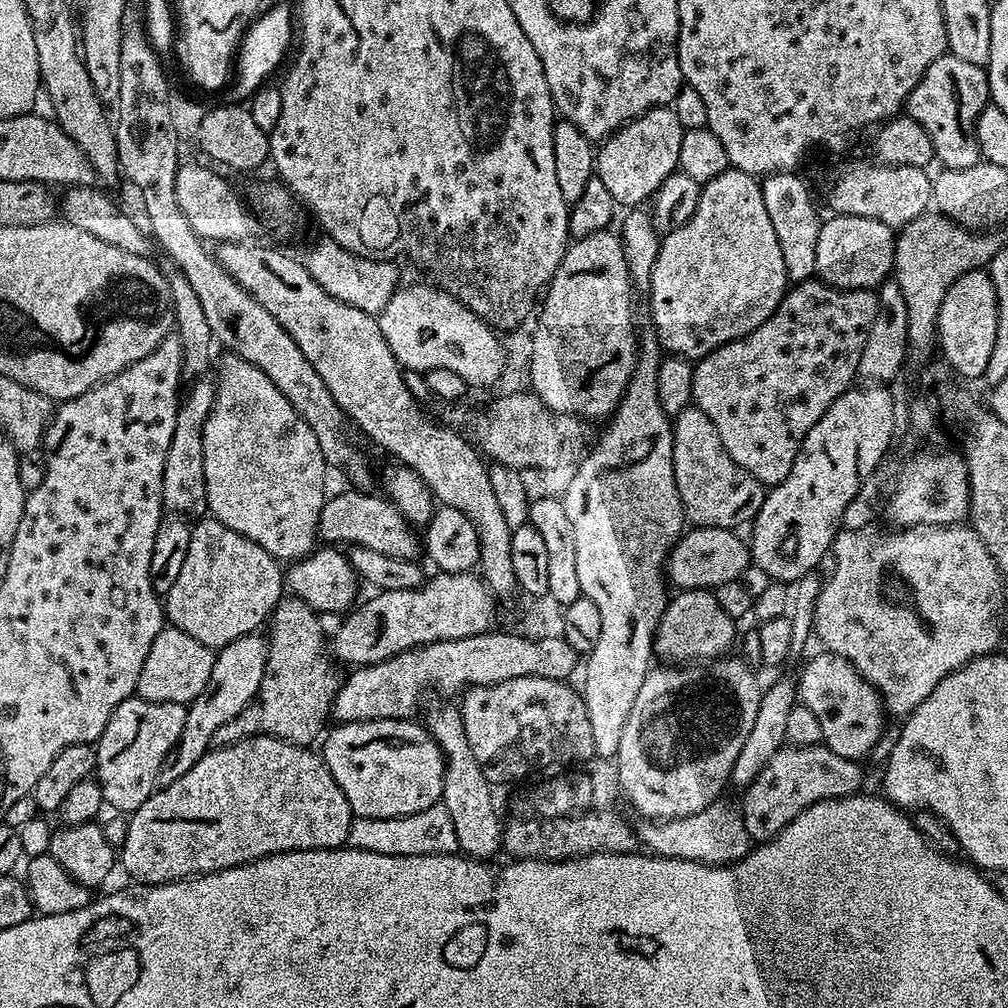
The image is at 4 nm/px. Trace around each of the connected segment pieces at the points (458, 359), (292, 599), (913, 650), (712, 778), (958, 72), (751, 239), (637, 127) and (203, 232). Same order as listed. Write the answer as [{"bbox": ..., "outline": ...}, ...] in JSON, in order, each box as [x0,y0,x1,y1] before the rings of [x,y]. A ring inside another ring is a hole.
[{"bbox":[378,284,504,386],"outline":[[[424,284],[398,287],[378,315],[382,334],[400,367],[423,373],[454,370],[469,386],[494,383],[504,372],[499,335],[449,292]]]},{"bbox":[212,594,342,747],"outline":[[[291,594],[276,603],[266,624],[268,657],[259,693],[242,714],[214,730],[212,742],[215,747],[237,744],[247,736],[273,736],[287,744],[301,746],[315,745],[315,740],[317,743],[321,739],[324,723],[329,723],[332,715],[332,703],[342,683],[342,672],[326,651],[326,632],[324,636],[320,620],[309,604]]]},{"bbox":[814,523,1006,718],"outline":[[[967,523],[959,524],[918,524],[915,526],[904,526],[899,530],[892,530],[889,536],[867,536],[867,531],[851,532],[841,530],[836,533],[836,540],[830,549],[831,555],[836,555],[836,565],[832,573],[823,581],[821,592],[816,600],[814,636],[820,639],[825,649],[842,658],[846,658],[870,682],[880,693],[884,707],[889,713],[892,712],[899,718],[906,718],[926,698],[930,698],[934,686],[942,682],[954,670],[958,670],[964,664],[970,663],[974,658],[986,656],[997,651],[1000,644],[1000,611],[1004,608],[1004,588],[1006,582],[1000,577],[998,566],[994,558],[990,558],[990,550],[978,538],[978,534]]]},{"bbox":[614,658,762,820],"outline":[[[717,658],[705,663],[697,672],[679,672],[676,666],[660,666],[664,668],[649,667],[646,674],[646,682],[638,689],[638,695],[634,698],[634,706],[630,710],[630,715],[626,718],[626,726],[622,726],[622,742],[618,746],[614,757],[616,764],[616,776],[620,779],[620,788],[624,791],[624,796],[637,808],[639,814],[646,820],[673,820],[674,818],[686,818],[690,814],[698,814],[698,810],[706,810],[715,800],[721,799],[725,794],[724,787],[729,787],[734,762],[738,762],[738,754],[742,746],[746,743],[746,738],[750,738],[750,729],[754,726],[754,718],[758,718],[758,706],[760,705],[760,694],[762,683],[756,677],[757,673],[748,667],[740,658],[728,660],[729,658]]]},{"bbox":[906,54,989,170],"outline":[[[945,54],[926,66],[926,74],[922,74],[910,94],[906,112],[930,134],[935,159],[941,160],[944,168],[966,170],[966,166],[981,163],[976,119],[989,103],[987,71],[979,64],[962,62],[962,58]]]},{"bbox":[646,166,790,362],"outline":[[[730,166],[722,174],[718,174],[718,178],[710,178],[703,184],[696,209],[691,218],[682,226],[671,229],[660,241],[658,258],[654,262],[654,270],[650,274],[650,286],[646,290],[648,302],[652,306],[652,324],[656,327],[655,339],[659,340],[661,349],[665,353],[683,356],[685,360],[693,362],[701,360],[706,354],[718,350],[718,346],[722,346],[726,342],[734,342],[738,338],[750,334],[758,326],[762,326],[762,322],[766,322],[770,318],[770,314],[774,314],[774,310],[782,302],[784,293],[788,291],[789,287],[790,281],[786,264],[782,258],[782,247],[778,244],[774,226],[771,225],[770,217],[766,212],[761,181]]]},{"bbox":[594,107,685,205],"outline":[[[675,107],[651,108],[628,124],[623,124],[599,145],[594,175],[600,179],[602,186],[606,186],[606,190],[610,190],[617,205],[643,205],[640,203],[651,201],[662,182],[679,169],[678,153],[682,150],[685,131],[682,122],[678,122]]]},{"bbox":[174,163,258,242],"outline":[[[181,163],[174,178],[174,189],[178,205],[186,221],[204,242],[223,242],[226,240],[247,241],[258,229],[258,221],[247,203],[235,190],[215,172],[215,167],[204,164]],[[212,167],[212,168],[207,168]],[[212,240],[212,241],[210,241]]]}]

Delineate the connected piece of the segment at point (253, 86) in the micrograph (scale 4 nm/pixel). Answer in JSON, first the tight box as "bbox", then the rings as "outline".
{"bbox":[222,3,294,104],"outline":[[[273,3],[261,11],[240,40],[240,47],[234,58],[234,75],[223,91],[222,98],[227,104],[242,104],[250,100],[257,89],[263,87],[266,78],[281,64],[290,42],[294,40],[294,8],[286,3]]]}

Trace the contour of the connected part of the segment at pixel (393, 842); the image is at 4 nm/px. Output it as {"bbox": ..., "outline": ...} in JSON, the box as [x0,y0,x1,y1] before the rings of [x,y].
{"bbox":[347,803,458,856],"outline":[[[438,803],[434,806],[430,806],[426,810],[422,810],[418,814],[399,816],[398,818],[366,818],[365,816],[355,817],[352,825],[350,826],[347,847],[357,848],[358,850],[370,850],[370,854],[394,854],[395,856],[451,856],[458,849],[458,834],[454,834],[454,822],[450,822],[450,814],[447,810],[445,810],[443,803]]]}

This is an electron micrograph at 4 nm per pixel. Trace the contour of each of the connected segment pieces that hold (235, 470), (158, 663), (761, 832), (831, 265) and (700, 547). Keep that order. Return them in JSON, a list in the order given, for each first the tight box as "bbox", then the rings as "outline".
[{"bbox":[202,354,326,562],"outline":[[[224,354],[218,364],[219,360],[215,365],[214,406],[202,434],[208,512],[218,522],[230,526],[230,530],[238,530],[238,534],[250,538],[250,542],[258,542],[258,546],[278,562],[301,560],[318,544],[316,527],[326,499],[322,446],[318,446],[314,430],[310,430],[298,410],[278,394],[278,386],[274,386],[258,366],[231,354]]]},{"bbox":[136,626,216,705],"outline":[[[165,626],[154,638],[150,646],[150,654],[146,654],[146,662],[142,662],[142,674],[138,674],[136,695],[141,700],[150,702],[174,702],[189,705],[206,690],[206,682],[210,682],[210,670],[214,670],[216,652],[202,646],[198,638],[190,638],[182,630]]]},{"bbox":[738,742,864,842],"outline":[[[822,742],[819,744],[789,744],[784,747],[758,770],[758,774],[743,789],[744,801],[738,804],[740,816],[753,842],[772,840],[802,810],[814,806],[823,800],[833,800],[843,796],[854,796],[864,784],[864,772],[861,765],[850,758],[834,754]]]},{"bbox":[815,215,896,290],"outline":[[[829,215],[829,220],[825,219],[820,225],[820,233],[818,234],[817,246],[817,268],[815,275],[823,280],[825,284],[831,284],[833,288],[866,288],[869,290],[879,289],[885,280],[893,275],[894,254],[896,253],[896,236],[894,230],[890,226],[886,226],[886,222],[878,222],[874,218],[858,218],[857,216],[837,216]]]},{"bbox":[666,528,750,590],"outline":[[[697,528],[685,531],[666,561],[666,576],[676,590],[706,588],[715,590],[722,582],[739,580],[750,568],[750,548],[731,528]]]}]

